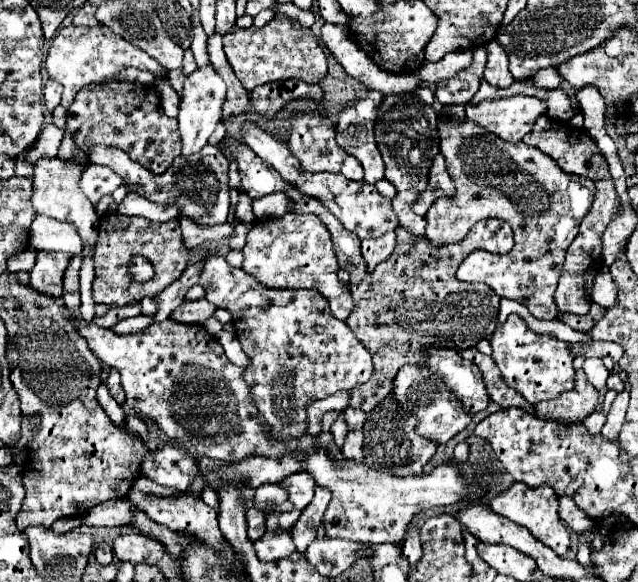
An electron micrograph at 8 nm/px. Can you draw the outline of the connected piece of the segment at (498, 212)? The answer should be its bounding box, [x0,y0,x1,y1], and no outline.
[427,119,593,319]

